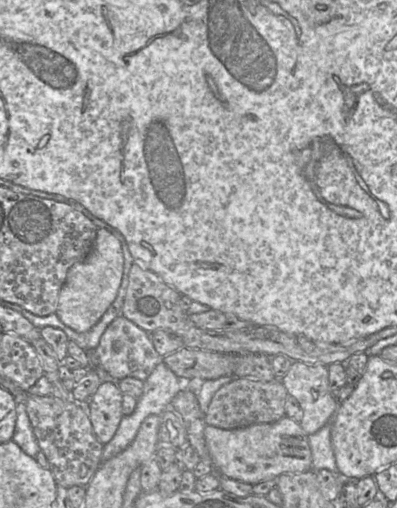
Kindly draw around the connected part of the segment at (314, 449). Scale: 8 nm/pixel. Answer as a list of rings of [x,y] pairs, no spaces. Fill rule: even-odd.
[[[337,401],[337,408],[327,423],[317,432],[308,435],[308,443],[312,454],[311,470],[317,472],[327,469],[335,475],[341,475],[336,465],[335,455],[331,443],[331,429],[336,421],[340,405]]]

